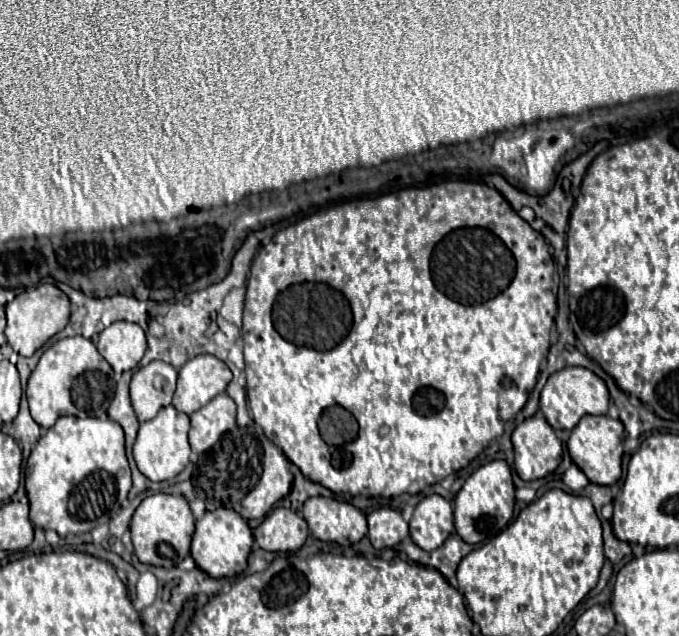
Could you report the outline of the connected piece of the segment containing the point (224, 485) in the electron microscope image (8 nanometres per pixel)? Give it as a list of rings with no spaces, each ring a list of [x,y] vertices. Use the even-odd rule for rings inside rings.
[[[259,426],[251,428],[235,428],[227,432],[207,456],[199,456],[197,470],[193,472],[193,484],[197,496],[203,498],[207,510],[215,508],[233,508],[245,520],[265,518],[269,510],[283,500],[291,490],[293,474],[291,462],[279,450]],[[257,456],[257,460],[255,460]],[[259,468],[259,470],[257,470]]]

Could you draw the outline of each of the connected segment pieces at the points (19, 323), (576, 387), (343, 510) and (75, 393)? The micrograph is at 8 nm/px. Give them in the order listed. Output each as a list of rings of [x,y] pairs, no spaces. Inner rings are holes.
[[[39,284],[33,290],[25,290],[17,294],[7,306],[7,328],[5,336],[9,346],[21,356],[33,356],[49,338],[61,332],[69,324],[71,302],[65,292],[61,292],[55,284]]]
[[[569,366],[559,372],[553,372],[541,390],[541,412],[545,420],[555,430],[571,430],[585,414],[607,414],[609,406],[609,392],[605,382],[587,368]]]
[[[315,496],[303,504],[301,514],[311,534],[323,542],[353,546],[367,534],[365,514],[349,502]]]
[[[79,336],[55,342],[41,356],[37,368],[31,372],[31,378],[27,382],[27,400],[31,416],[43,428],[51,428],[55,420],[65,414],[79,418],[95,416],[105,420],[113,394],[115,394],[115,380],[111,366],[97,352],[91,340]]]

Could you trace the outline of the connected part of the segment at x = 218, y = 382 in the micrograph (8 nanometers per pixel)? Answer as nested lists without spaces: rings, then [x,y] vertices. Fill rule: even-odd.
[[[211,354],[195,356],[179,370],[173,406],[185,414],[193,414],[225,392],[231,378],[231,370],[219,358]]]

